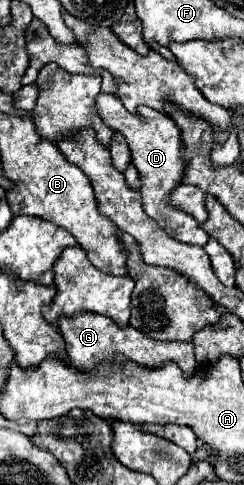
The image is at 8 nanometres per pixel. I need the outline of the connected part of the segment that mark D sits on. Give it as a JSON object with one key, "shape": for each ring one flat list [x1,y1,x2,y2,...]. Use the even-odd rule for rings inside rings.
{"shape":[[100,92,100,96,96,98,96,106,100,112,100,118,104,120,104,124,108,128,112,128,114,132,124,134,128,148,130,148,130,156,132,156,132,164,136,166,138,174,140,174,140,192,142,192,142,200,144,200,144,210,146,214,158,222,158,226,172,238,184,242,184,244,196,244,196,246,204,246,208,242,208,234,200,228,200,224,186,212,176,210,172,206,168,206,168,194,172,192,172,188,176,188,182,182,182,174,184,174,184,148,180,146,180,130,178,126,162,112,156,112,152,108,138,108,138,112,126,112,126,108,120,104,120,100,114,94,104,94]]}

